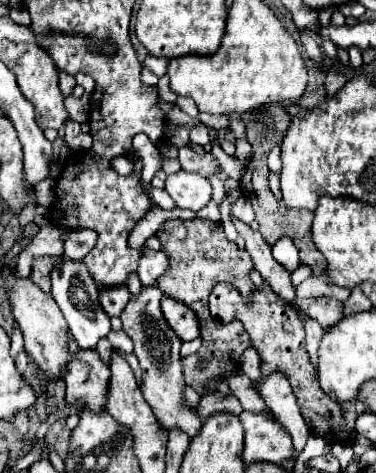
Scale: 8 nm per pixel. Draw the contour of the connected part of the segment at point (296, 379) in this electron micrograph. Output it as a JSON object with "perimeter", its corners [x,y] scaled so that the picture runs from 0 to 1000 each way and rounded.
{"perimeter":[[[598,596],[580,598],[559,624],[559,664],[574,681],[617,681],[638,677],[665,706],[670,736],[686,744],[697,761],[697,795],[723,786],[750,786],[771,803],[771,816],[782,825],[782,837],[793,846],[798,871],[835,922],[862,926],[872,939],[931,939],[941,930],[947,909],[941,892],[952,884],[947,854],[931,858],[899,858],[899,850],[883,850],[883,841],[846,816],[840,778],[824,765],[814,723],[809,723],[809,681],[798,681],[793,660],[750,630],[739,630],[713,600],[697,605],[697,613],[676,613],[670,638],[649,638],[630,613],[614,613],[614,603]]]}

